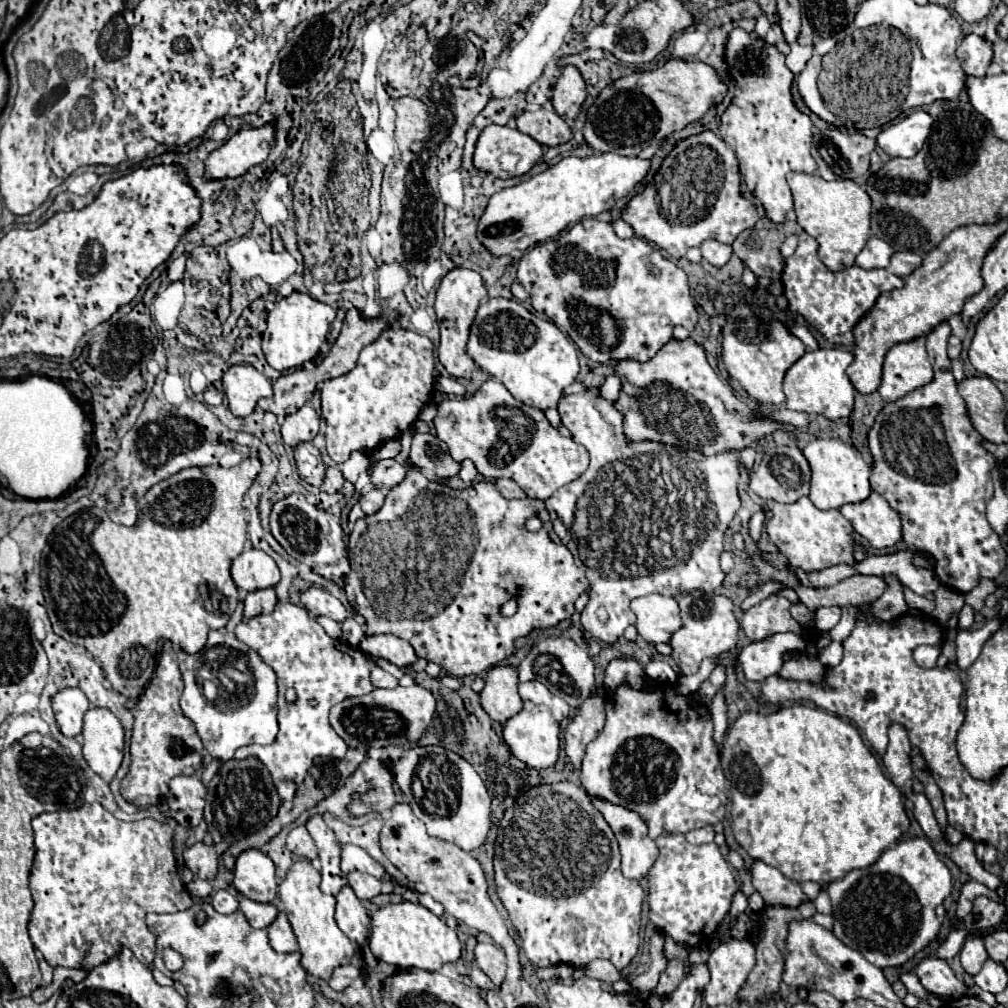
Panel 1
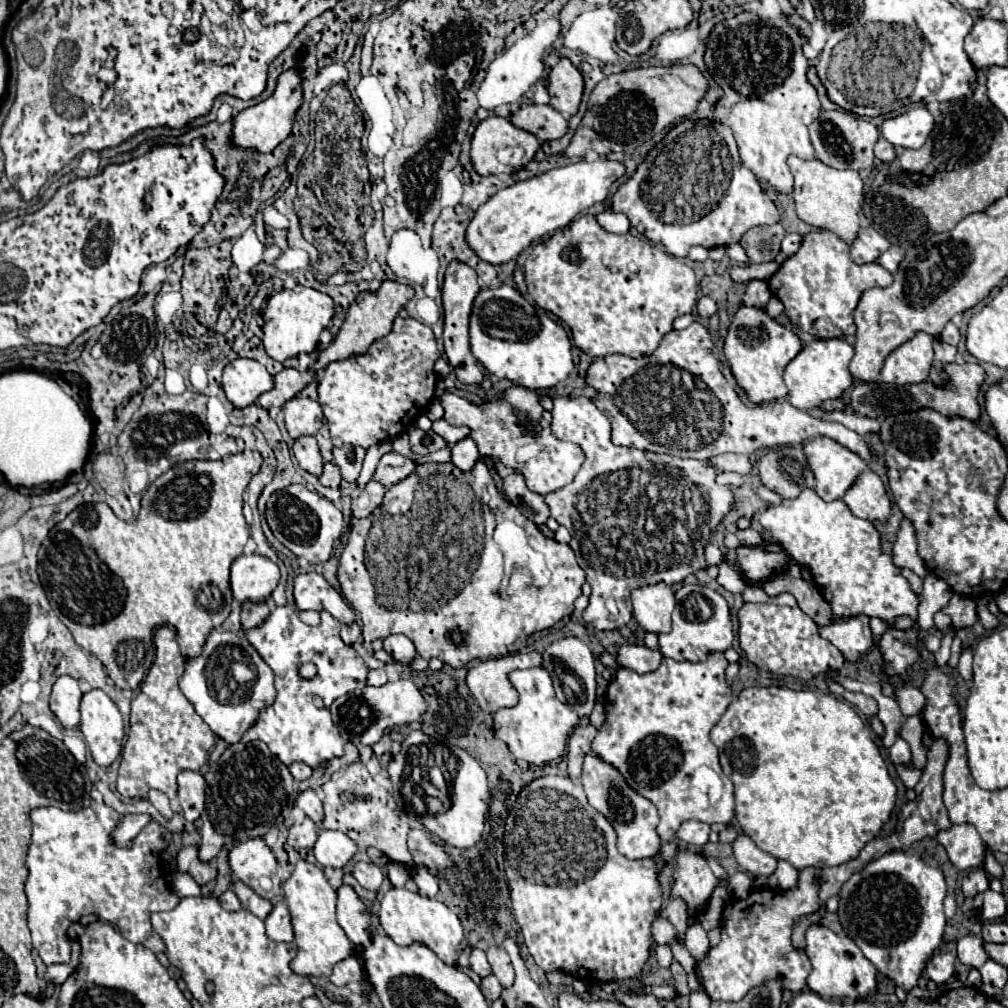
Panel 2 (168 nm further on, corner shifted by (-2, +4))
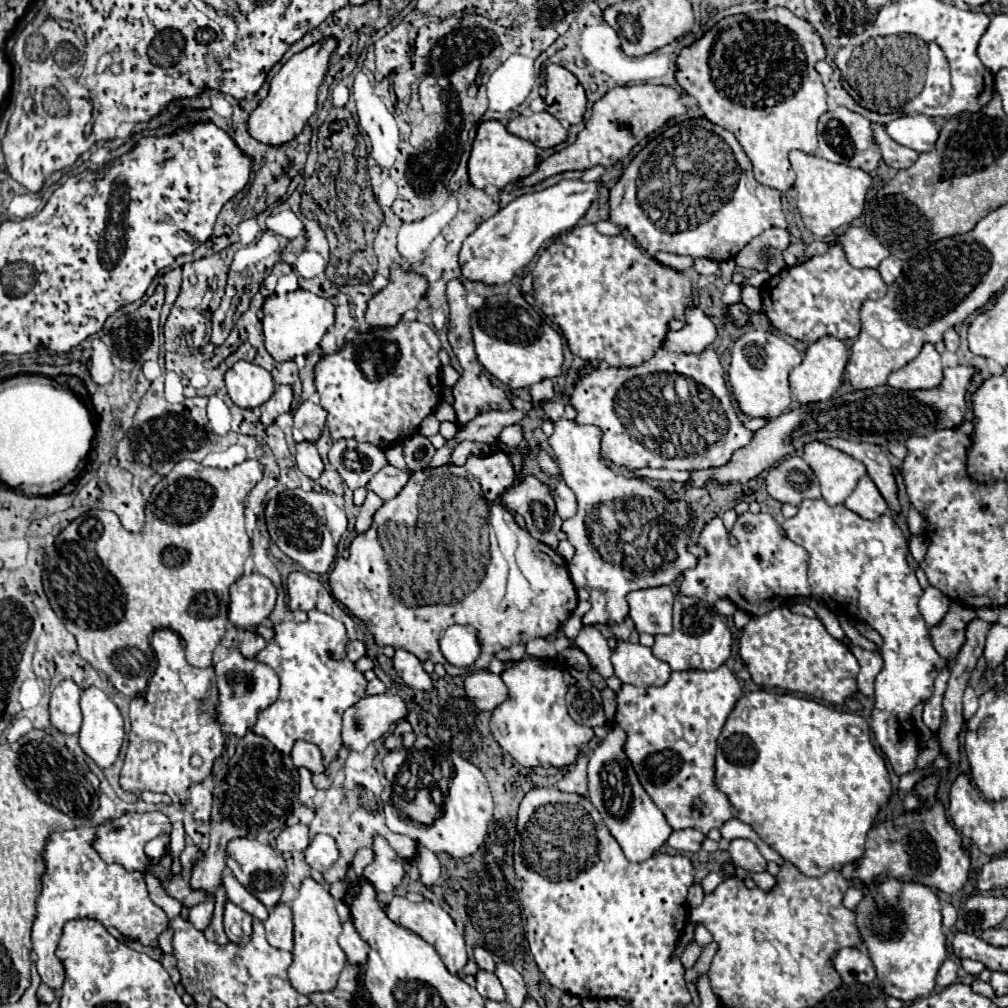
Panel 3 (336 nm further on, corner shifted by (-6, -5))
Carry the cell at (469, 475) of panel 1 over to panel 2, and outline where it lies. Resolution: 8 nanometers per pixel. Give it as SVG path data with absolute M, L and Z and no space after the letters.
M464 437L452 447L452 463L462 471L470 471L478 459L480 459L480 453L476 449L476 443L470 437Z

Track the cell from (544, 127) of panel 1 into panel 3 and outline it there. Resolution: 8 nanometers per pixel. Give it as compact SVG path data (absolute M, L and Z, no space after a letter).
M548 112L538 114L518 114L510 120L508 132L516 134L518 138L530 140L538 148L554 148L568 138L568 130Z

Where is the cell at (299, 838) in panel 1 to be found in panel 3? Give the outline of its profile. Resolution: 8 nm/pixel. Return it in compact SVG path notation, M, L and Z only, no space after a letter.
M296 824L286 828L276 838L276 850L278 852L304 852L310 846L310 830L304 824Z

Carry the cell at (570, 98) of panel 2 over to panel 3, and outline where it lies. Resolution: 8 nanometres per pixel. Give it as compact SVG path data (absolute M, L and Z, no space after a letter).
M556 64L546 66L546 112L568 124L580 124L586 112L586 94L578 78Z

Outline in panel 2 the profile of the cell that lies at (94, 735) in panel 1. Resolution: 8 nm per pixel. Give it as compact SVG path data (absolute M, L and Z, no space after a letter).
M90 689L80 703L80 731L90 747L92 759L108 767L122 753L124 723L118 707L102 689Z

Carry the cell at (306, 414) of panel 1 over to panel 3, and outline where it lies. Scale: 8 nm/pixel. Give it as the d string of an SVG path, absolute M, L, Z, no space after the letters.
M310 400L302 402L300 408L294 412L294 440L296 442L316 442L326 424L326 410Z

